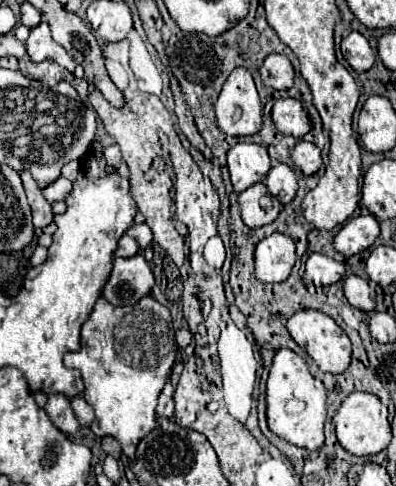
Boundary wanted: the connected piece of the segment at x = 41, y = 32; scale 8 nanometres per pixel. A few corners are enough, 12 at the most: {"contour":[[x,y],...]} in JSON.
{"contour":[[45,21],[31,29],[25,47],[31,61],[53,59],[75,71],[75,59],[53,41]]}

